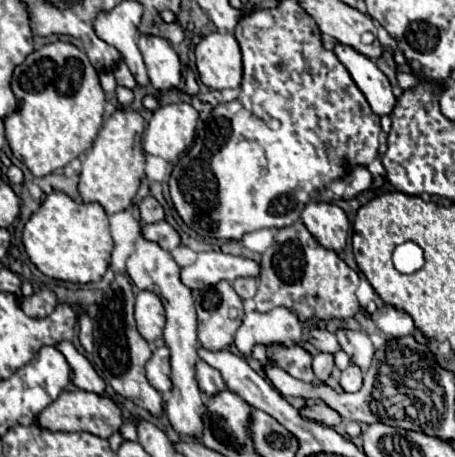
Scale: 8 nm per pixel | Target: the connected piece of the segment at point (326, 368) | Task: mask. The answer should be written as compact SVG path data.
M317 352L313 356L313 374L319 382L325 382L329 378L333 370L333 356L331 354L323 354L323 352Z

